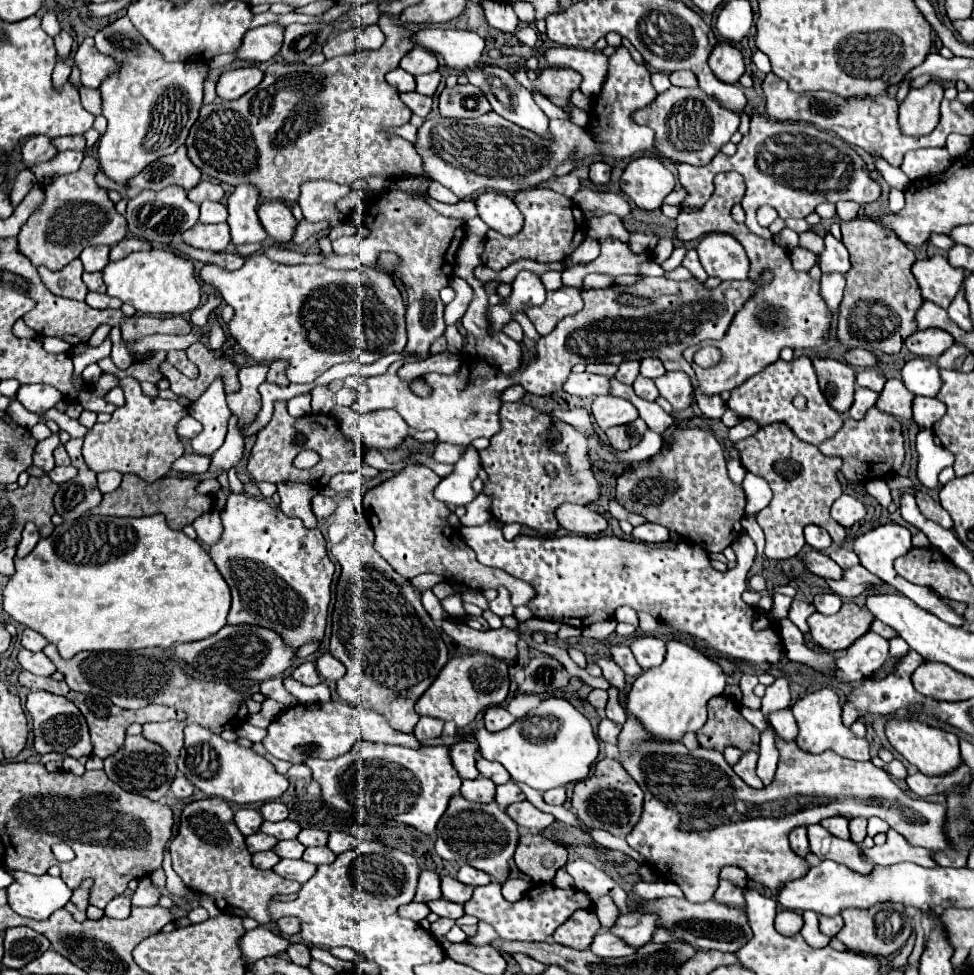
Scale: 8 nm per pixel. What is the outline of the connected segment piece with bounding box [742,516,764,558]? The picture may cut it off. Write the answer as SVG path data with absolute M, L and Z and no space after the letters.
M744 516L744 518L742 518L742 528L744 528L744 532L754 540L756 550L758 550L758 556L764 558L764 534L762 534L762 530L760 530L756 518L754 518L754 516Z

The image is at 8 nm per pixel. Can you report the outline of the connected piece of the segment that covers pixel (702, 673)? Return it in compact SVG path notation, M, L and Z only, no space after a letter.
M672 640L666 646L668 652L662 666L652 668L634 680L624 710L642 724L654 742L680 742L686 732L696 732L704 726L706 704L724 690L726 674L710 658L682 642Z

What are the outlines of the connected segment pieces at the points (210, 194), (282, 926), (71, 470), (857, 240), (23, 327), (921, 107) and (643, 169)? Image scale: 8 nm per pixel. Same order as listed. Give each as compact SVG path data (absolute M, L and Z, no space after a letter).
M201 181L188 192L188 198L196 204L202 204L204 200L222 200L222 196L224 196L222 186L211 181Z
M282 918L278 922L278 930L284 934L284 936L294 936L300 932L300 924L296 922L296 918Z
M56 466L52 472L48 472L48 476L52 478L52 482L56 484L62 484L62 482L68 482L76 476L76 468L74 466Z
M854 218L850 222L840 222L840 226L852 268L846 272L846 288L840 302L838 342L846 348L896 354L900 352L902 342L916 330L914 314L924 300L918 282L910 272L916 256L890 228L870 218Z
M22 318L16 320L13 326L13 334L18 338L36 338L37 333L26 325Z
M928 82L924 88L910 90L900 104L898 124L904 136L926 136L940 120L940 102L944 88L938 82Z
M648 154L634 158L620 178L622 194L642 210L660 208L664 196L674 190L674 184L674 174L662 164L662 160Z

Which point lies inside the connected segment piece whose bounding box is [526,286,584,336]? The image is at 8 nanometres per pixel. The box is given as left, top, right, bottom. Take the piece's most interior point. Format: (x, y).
(567, 300)

